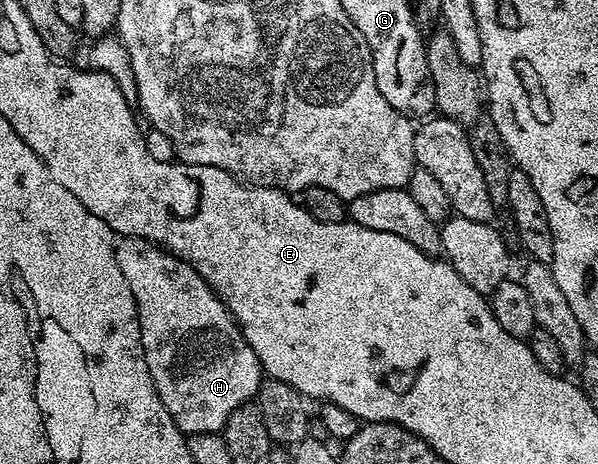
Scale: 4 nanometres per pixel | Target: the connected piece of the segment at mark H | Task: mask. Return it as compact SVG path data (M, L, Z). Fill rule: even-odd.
M135 237L121 238L116 245L116 260L118 261L118 269L122 269L122 277L126 277L126 285L130 285L130 293L134 293L140 332L142 333L142 349L146 357L146 369L150 369L154 389L158 389L158 397L162 401L162 405L166 405L166 413L170 413L170 417L174 417L174 425L178 425L178 429L184 432L185 436L197 435L198 433L215 435L223 432L230 413L234 413L234 409L244 406L245 403L253 402L259 396L262 382L262 368L258 357L254 353L254 349L250 349L250 345L244 340L244 334L240 332L240 327L228 312L227 305L212 292L212 286L190 266L187 259L179 259L177 255L170 254L164 248L157 247L150 241Z

